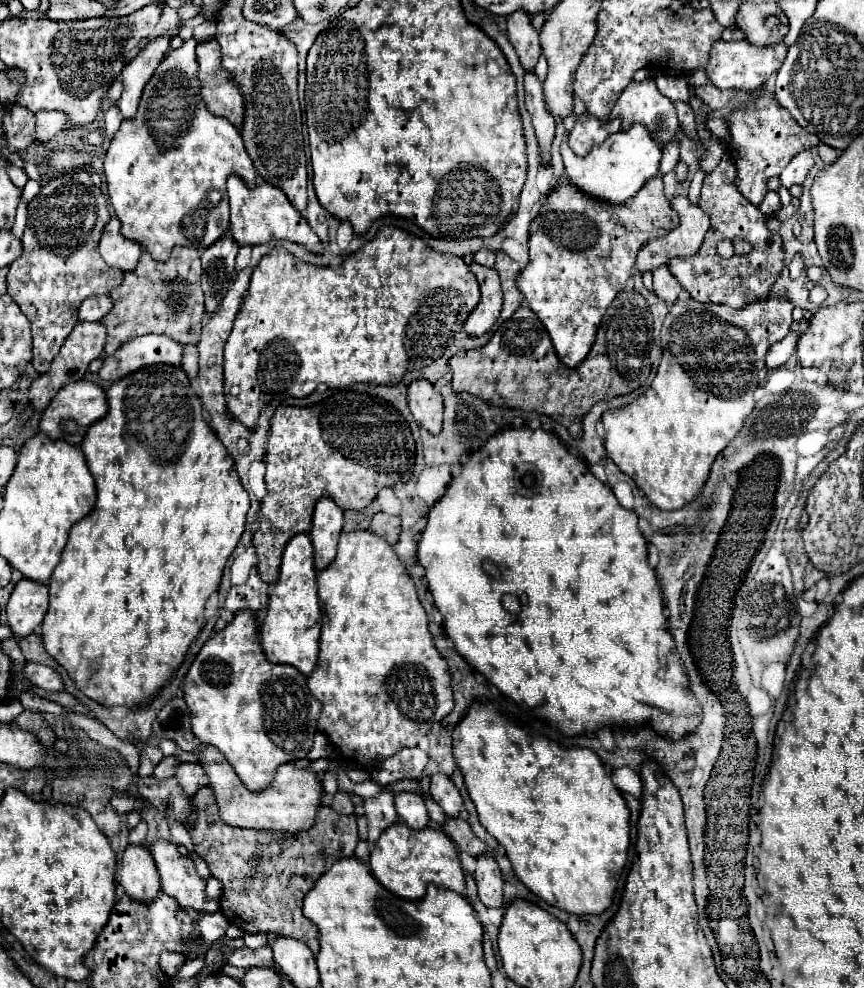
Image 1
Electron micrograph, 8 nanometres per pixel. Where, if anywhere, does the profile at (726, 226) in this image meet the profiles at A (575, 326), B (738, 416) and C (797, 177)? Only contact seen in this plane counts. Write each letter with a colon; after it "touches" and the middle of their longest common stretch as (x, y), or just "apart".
A: apart
B: touches (726, 304)
C: apart

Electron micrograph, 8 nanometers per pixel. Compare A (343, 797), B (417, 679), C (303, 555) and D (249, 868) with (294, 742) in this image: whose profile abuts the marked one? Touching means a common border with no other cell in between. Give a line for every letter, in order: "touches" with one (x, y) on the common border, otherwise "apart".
A: apart
B: touches (317, 699)
C: touches (272, 661)
D: apart

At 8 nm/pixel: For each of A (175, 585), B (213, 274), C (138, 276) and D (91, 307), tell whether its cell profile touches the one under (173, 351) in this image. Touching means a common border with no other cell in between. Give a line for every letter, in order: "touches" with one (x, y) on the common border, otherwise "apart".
A: touches (146, 367)
B: apart
C: touches (144, 335)
D: apart

